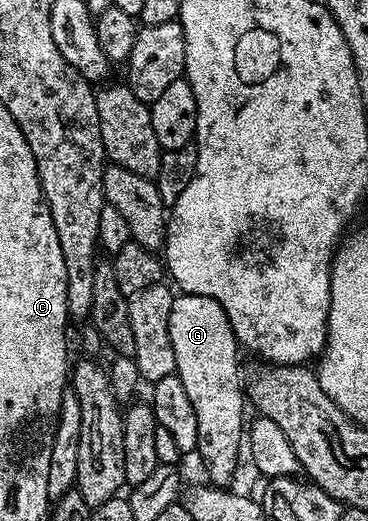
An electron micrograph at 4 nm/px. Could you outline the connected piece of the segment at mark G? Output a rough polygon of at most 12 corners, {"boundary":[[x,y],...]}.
{"boundary":[[170,306],[176,377],[198,418],[196,452],[228,486],[246,392],[226,310]]}

